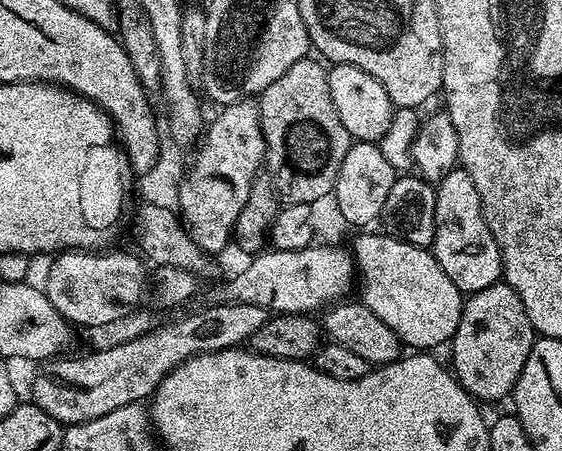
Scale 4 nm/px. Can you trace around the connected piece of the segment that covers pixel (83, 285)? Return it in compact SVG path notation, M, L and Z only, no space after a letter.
M86 249L63 251L47 269L45 292L49 303L53 303L56 311L72 326L88 325L95 329L98 325L111 325L129 316L131 309L137 308L143 297L145 301L148 296L149 269L134 252L103 252Z

